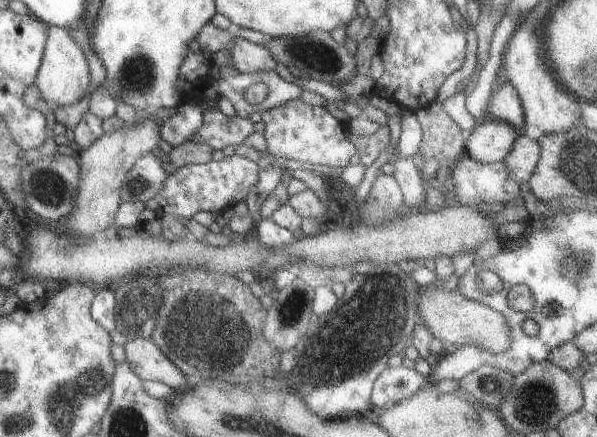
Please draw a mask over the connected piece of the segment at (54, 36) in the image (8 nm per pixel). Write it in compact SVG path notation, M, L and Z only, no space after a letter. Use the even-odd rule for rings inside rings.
M51 27L47 32L44 54L36 73L36 88L40 98L45 100L51 108L70 106L82 100L89 90L88 62L83 48L70 36L67 28Z

